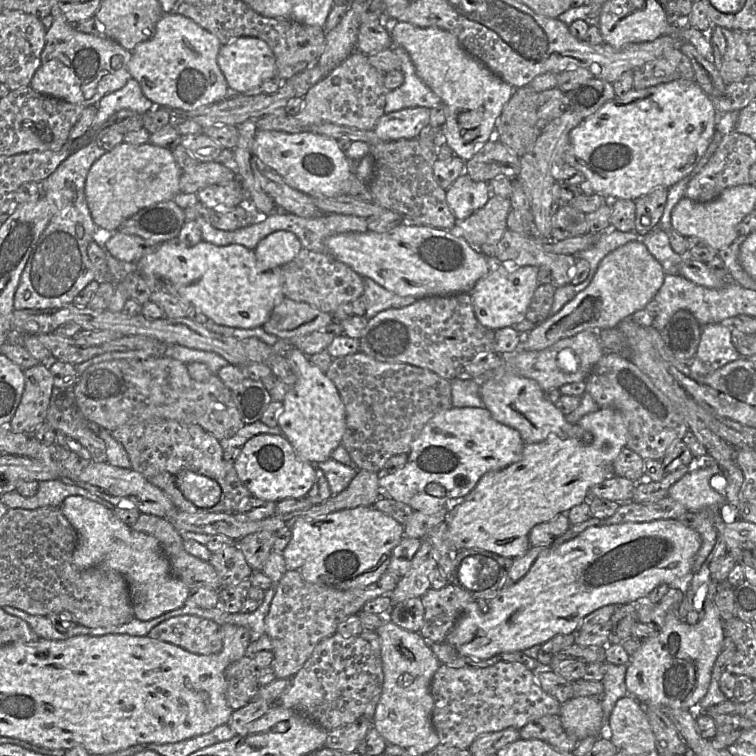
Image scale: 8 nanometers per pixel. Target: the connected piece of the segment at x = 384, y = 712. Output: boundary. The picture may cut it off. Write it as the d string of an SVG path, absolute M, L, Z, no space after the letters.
M390 619L376 633L381 643L384 683L373 717L373 728L388 744L425 755L440 744L432 723L431 682L441 663L419 633L402 629Z

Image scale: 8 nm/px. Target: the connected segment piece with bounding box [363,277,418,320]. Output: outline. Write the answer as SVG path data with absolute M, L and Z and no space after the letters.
M363 277L363 283L367 306L364 316L368 320L383 310L402 308L418 300L414 296L401 296L391 292L369 277Z

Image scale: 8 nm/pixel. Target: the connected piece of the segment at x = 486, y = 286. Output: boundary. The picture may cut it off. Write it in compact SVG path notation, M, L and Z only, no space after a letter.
M495 263L492 270L480 278L470 292L478 321L493 330L514 327L525 317L533 294L539 286L536 266L508 266Z

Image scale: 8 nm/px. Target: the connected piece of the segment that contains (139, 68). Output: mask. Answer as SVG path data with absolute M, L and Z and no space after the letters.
M177 13L164 14L156 24L155 34L131 51L128 72L154 105L196 110L230 95L226 78L217 63L221 46L215 35L192 19Z

